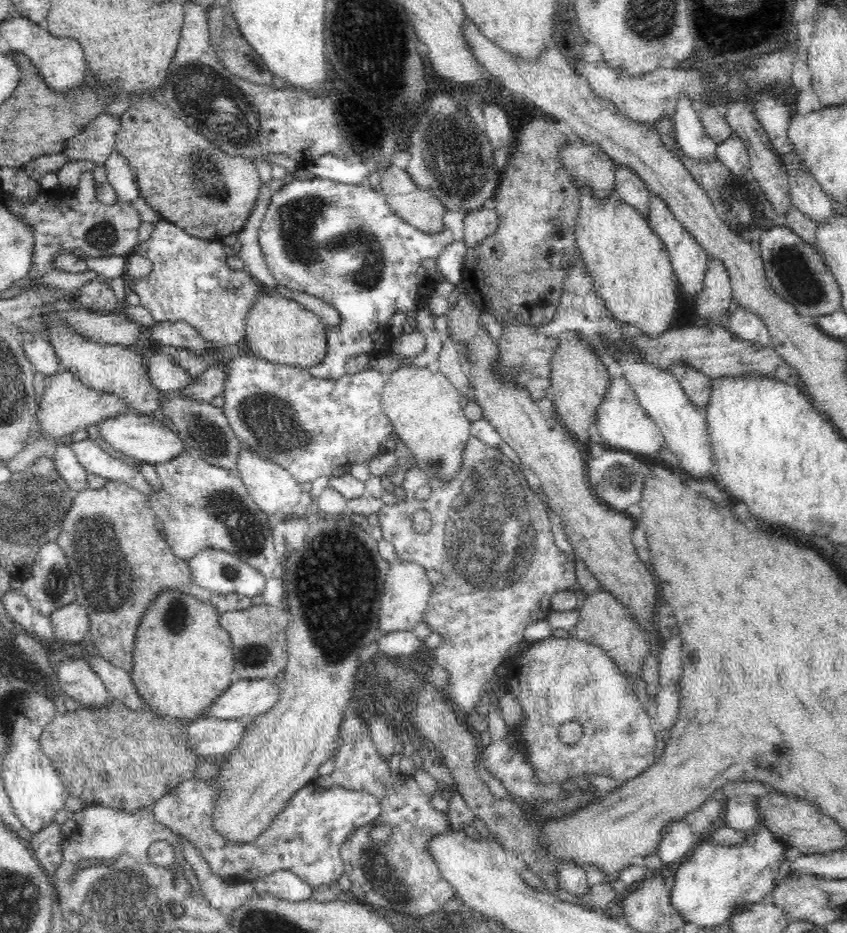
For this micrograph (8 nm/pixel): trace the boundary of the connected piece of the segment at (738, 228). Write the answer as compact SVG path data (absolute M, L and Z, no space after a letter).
M658 118L651 128L660 133L660 139L662 139L664 145L677 156L684 164L684 167L690 171L694 180L707 192L709 199L715 206L715 211L719 214L723 223L744 240L758 241L761 238L761 234L764 234L764 231L775 225L775 218L777 217L774 207L766 200L758 181L750 177L734 176L730 170L718 161L718 156L710 161L708 159L694 161L694 159L682 155L682 151L678 149L677 141L669 138L667 135L667 132L672 130L672 126L672 120Z

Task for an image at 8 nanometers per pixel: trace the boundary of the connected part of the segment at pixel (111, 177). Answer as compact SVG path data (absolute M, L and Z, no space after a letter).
M113 149L105 163L107 181L114 188L118 202L129 203L139 197L138 185L136 184L135 174L132 173L128 161Z

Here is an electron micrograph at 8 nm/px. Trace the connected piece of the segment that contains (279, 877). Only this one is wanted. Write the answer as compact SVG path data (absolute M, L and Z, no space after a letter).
M276 870L253 884L256 894L267 892L286 902L302 902L311 898L313 888L298 878L291 870Z

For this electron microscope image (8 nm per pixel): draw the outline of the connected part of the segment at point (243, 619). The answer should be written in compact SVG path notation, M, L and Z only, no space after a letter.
M252 605L242 611L220 613L219 623L230 634L235 654L234 668L231 674L236 680L279 678L288 664L287 629L290 625L290 613L285 606Z

